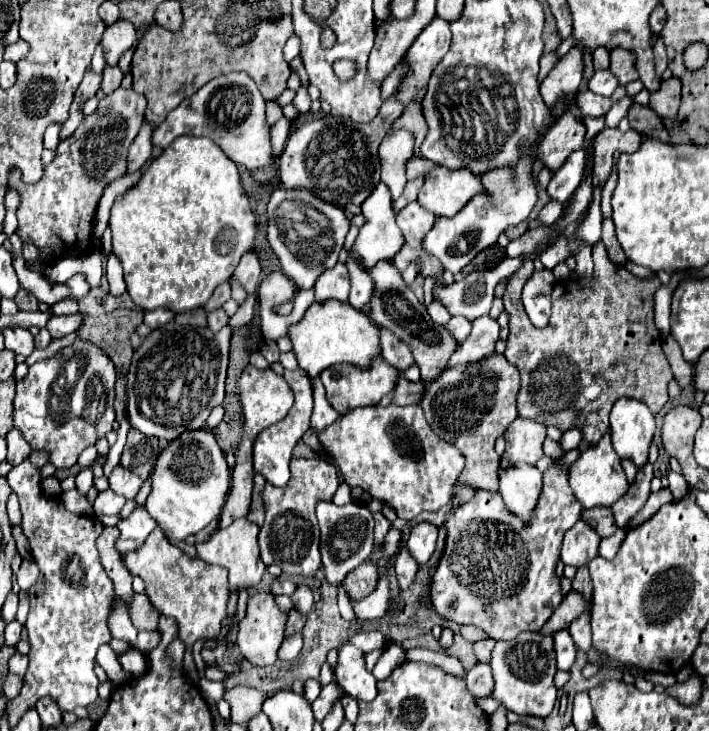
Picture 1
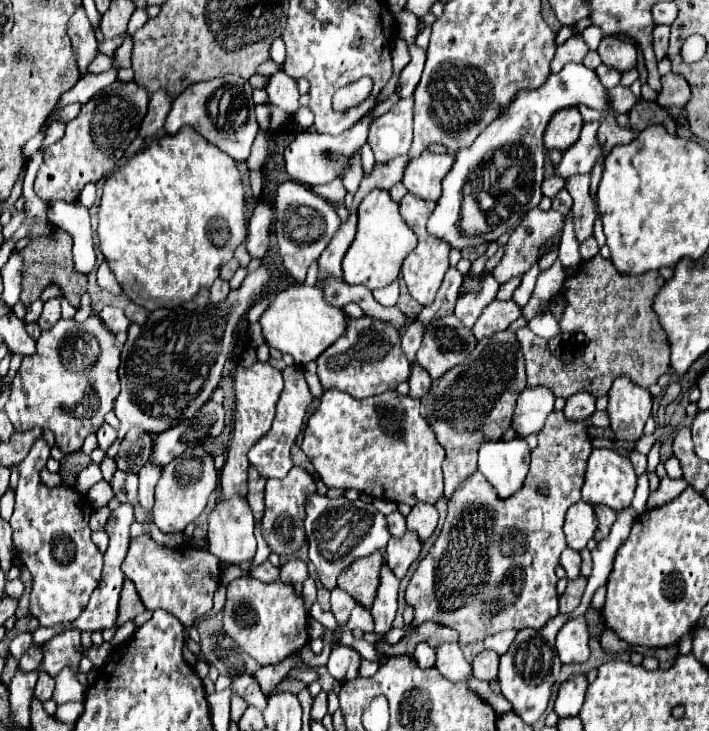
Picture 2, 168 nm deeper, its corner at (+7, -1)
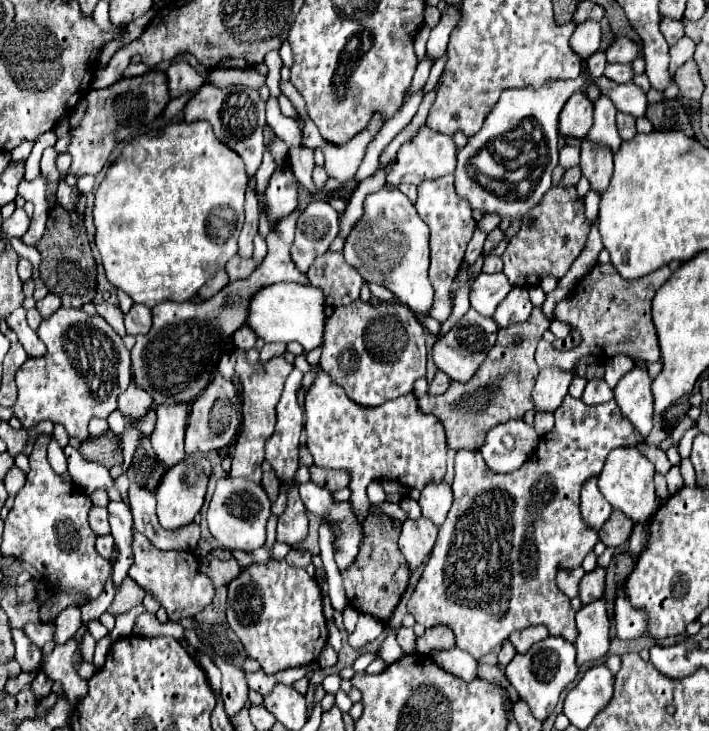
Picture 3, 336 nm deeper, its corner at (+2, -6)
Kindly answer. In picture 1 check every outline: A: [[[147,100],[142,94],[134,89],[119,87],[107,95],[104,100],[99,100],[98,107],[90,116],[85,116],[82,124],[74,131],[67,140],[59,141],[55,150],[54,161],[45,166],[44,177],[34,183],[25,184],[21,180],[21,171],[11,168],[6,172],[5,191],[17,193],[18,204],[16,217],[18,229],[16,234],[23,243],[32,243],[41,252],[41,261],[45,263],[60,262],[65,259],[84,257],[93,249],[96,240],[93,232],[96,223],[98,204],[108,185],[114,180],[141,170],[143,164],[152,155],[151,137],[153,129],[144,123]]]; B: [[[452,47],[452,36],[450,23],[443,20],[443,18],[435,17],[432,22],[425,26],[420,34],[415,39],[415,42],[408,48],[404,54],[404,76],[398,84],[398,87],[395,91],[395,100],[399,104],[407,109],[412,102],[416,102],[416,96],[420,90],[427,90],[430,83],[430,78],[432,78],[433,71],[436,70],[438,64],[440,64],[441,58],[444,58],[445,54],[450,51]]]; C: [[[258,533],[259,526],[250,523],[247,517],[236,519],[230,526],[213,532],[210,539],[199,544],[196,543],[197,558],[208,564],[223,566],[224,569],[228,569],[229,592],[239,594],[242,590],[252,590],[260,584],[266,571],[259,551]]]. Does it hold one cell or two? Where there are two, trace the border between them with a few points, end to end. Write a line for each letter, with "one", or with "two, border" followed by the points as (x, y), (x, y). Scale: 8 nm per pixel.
A: two, border (143, 122), (137, 136), (129, 145), (126, 157), (126, 172)
B: one
C: one

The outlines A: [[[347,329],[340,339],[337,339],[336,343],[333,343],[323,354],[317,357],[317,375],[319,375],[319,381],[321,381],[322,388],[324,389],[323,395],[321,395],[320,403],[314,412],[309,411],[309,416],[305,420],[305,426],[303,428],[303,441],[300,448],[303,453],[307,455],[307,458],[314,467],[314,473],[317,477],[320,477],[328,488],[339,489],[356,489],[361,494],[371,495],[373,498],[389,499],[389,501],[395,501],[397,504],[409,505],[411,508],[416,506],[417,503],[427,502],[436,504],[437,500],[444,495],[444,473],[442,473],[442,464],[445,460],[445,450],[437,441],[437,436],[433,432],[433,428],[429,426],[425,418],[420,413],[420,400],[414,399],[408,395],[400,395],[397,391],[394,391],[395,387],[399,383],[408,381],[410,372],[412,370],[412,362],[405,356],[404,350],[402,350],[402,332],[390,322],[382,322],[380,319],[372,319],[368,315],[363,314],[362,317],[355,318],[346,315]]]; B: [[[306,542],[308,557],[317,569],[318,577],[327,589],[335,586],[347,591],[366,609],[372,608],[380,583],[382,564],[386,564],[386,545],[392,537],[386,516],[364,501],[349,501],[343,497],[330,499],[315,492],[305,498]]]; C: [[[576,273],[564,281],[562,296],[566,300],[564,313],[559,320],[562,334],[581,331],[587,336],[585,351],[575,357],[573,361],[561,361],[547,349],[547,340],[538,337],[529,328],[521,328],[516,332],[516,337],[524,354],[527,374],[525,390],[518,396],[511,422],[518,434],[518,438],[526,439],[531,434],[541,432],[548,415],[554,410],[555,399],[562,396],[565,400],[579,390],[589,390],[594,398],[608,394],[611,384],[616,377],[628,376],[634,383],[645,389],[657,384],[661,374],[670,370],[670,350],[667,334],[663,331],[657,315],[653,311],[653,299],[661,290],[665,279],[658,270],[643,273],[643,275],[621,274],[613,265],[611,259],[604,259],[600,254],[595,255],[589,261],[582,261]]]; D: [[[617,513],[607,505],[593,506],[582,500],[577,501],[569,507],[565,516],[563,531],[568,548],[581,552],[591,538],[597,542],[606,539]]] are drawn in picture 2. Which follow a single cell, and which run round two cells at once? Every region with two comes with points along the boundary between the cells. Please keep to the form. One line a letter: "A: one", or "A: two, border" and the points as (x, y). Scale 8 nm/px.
A: two, border (324, 389), (335, 387), (356, 398), (364, 398), (379, 394), (385, 390), (393, 390)
B: two, border (383, 550), (375, 550), (354, 560), (338, 575), (336, 585)
C: two, border (528, 387), (546, 386), (556, 397)
D: two, border (594, 506), (597, 525), (592, 537)

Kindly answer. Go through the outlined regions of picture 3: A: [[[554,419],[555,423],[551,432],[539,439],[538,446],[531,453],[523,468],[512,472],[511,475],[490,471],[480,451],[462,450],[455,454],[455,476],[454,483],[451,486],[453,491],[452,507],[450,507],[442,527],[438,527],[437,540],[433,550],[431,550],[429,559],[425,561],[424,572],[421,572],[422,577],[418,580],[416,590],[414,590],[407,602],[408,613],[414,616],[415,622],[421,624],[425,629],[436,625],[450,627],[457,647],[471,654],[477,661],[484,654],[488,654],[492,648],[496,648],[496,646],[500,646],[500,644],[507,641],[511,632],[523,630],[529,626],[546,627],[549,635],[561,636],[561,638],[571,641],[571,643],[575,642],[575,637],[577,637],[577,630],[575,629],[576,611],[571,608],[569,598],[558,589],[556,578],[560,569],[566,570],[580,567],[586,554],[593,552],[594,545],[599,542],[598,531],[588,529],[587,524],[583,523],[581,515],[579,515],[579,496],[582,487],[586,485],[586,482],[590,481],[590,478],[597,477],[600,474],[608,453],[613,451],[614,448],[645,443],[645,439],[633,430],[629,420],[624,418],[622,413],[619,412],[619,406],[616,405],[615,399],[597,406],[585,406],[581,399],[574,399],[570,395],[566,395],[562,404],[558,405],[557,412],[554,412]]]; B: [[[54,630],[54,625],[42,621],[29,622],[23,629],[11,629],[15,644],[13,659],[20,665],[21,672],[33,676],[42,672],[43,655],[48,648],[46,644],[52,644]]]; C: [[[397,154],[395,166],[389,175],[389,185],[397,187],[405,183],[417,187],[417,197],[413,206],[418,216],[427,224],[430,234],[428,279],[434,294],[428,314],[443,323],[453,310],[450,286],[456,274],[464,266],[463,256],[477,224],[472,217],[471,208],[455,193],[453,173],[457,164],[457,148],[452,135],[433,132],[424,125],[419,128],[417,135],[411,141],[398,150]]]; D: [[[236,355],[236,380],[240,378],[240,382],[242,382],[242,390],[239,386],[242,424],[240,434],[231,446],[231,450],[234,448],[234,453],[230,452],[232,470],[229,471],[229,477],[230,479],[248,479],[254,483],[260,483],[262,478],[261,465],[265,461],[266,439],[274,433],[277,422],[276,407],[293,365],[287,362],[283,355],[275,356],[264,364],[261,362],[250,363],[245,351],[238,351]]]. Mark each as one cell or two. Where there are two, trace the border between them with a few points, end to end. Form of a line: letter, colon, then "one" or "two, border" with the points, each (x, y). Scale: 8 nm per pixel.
A: one
B: two, border (23, 629), (23, 633), (29, 640), (44, 650)
C: two, border (452, 175), (448, 174), (440, 178), (425, 180), (417, 187)
D: one

